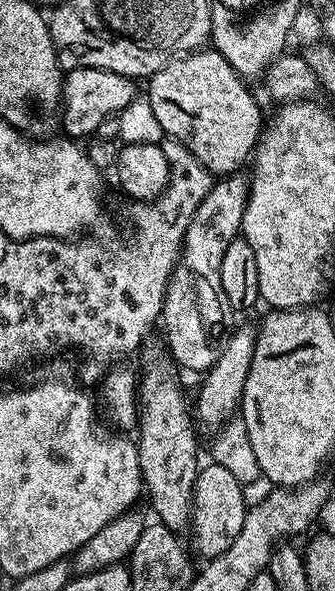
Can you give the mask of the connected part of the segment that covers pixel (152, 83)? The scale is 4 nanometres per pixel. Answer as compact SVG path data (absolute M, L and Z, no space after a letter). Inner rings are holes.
M199 49L173 59L164 69L157 71L148 80L150 92L148 98L152 105L152 113L156 113L156 121L160 121L163 132L169 138L180 141L208 168L211 175L225 177L243 170L242 166L251 162L254 148L262 138L264 124L262 111L254 100L243 78L234 71L232 65L215 49Z

